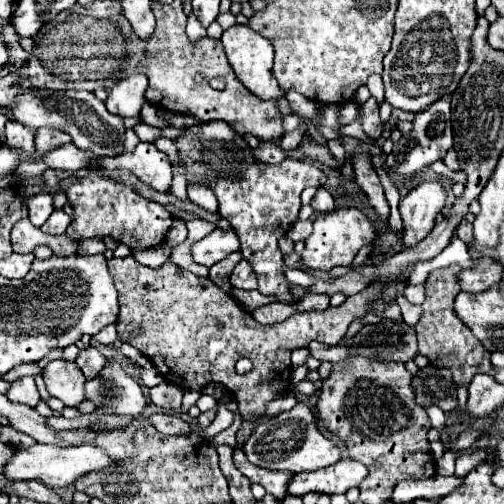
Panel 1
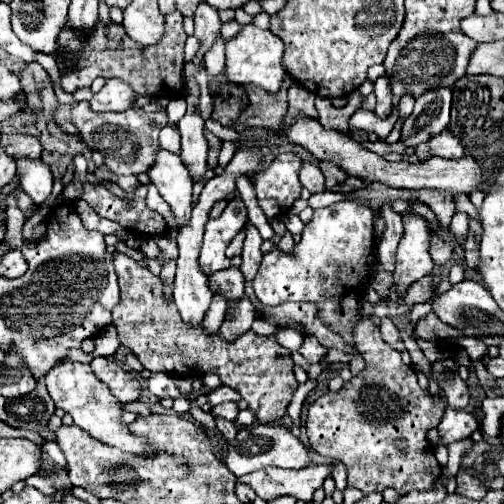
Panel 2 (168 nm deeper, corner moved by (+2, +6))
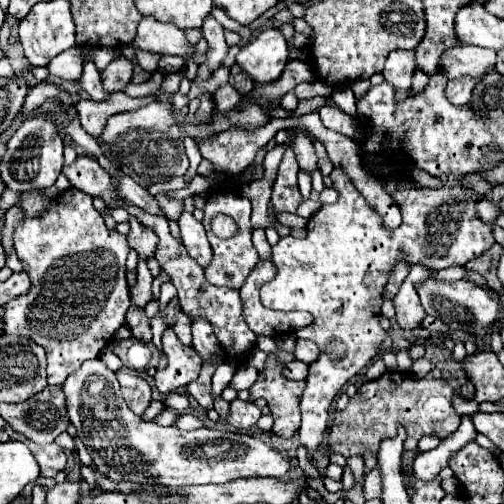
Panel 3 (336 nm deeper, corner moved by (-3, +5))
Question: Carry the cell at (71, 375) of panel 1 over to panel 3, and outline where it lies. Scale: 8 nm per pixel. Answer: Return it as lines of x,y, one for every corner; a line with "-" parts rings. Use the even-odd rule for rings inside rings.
99,359
85,361
75,373
67,377
61,385
61,391
67,399
69,421
75,425
77,435
85,443
93,463
99,471
109,473
113,481
147,481
155,477
163,485
173,487
189,487
189,485
209,485
209,483
227,483
237,477
285,477
291,467
291,459
287,451
269,447
263,439
245,435
245,433
225,433
217,429
195,429
181,431
177,427
159,427
151,421
143,421
137,417
121,397
119,381
111,369
107,369

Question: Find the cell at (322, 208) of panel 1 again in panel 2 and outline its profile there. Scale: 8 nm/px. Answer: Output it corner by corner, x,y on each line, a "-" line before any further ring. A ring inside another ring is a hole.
302,162
302,168
298,170
298,176
300,176
302,186
308,188
310,192
324,192
324,176
322,176
322,172
316,164

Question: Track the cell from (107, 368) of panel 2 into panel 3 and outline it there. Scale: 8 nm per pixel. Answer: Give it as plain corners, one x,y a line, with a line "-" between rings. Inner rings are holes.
119,369
117,379
121,383
123,399
127,401
131,411
141,417
145,413
145,409
149,407
149,403
151,403
149,383
143,377
139,377
139,373
133,373
129,369

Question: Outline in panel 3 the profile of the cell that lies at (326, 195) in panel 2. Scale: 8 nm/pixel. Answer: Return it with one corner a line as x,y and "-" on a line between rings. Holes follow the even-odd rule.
307,200
304,201
296,211
296,214
309,220
318,209
320,209
321,203
319,201

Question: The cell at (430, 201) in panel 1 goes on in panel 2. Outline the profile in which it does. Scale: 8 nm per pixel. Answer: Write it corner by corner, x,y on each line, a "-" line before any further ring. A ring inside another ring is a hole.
420,216
404,218
404,238
400,240
396,254
396,270
394,270
394,286
398,288
398,296
404,296
410,284
418,282
422,276
430,274
434,262
428,254
430,234
428,224

